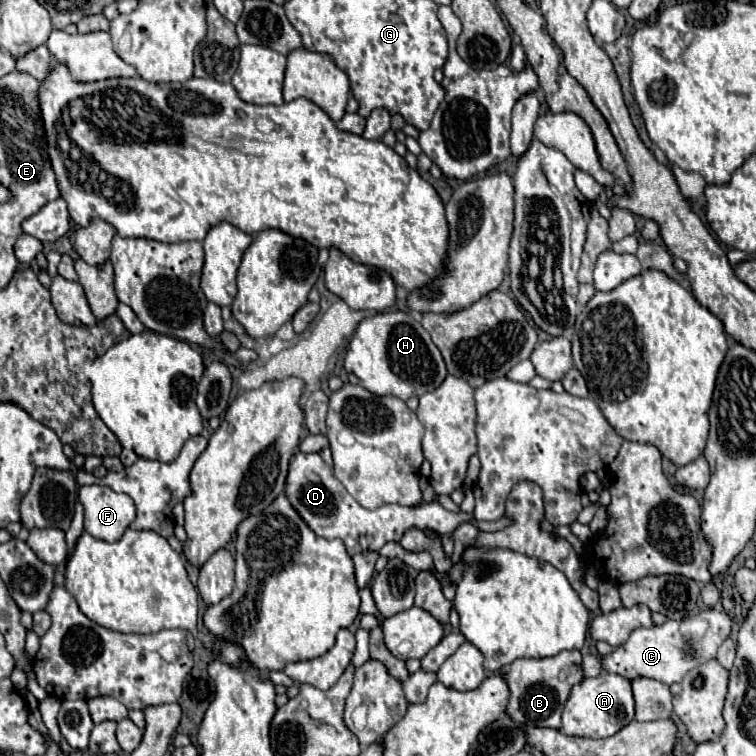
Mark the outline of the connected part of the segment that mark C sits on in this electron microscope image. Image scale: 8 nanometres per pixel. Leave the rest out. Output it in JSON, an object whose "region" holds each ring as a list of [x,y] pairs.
{"region":[[[705,609],[699,615],[687,619],[687,627],[683,625],[683,633],[681,625],[683,625],[681,621],[667,621],[659,627],[653,625],[653,627],[635,629],[623,645],[613,649],[613,653],[599,657],[603,671],[617,673],[629,681],[635,681],[639,677],[649,677],[673,685],[679,683],[691,669],[695,669],[695,665],[703,665],[703,661],[715,659],[719,645],[731,633],[729,615],[717,609]]]}

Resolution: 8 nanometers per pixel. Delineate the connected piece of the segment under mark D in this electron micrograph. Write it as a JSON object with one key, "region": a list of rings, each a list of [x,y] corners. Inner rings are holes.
{"region":[[[295,453],[289,465],[285,495],[291,501],[293,509],[303,517],[307,527],[325,539],[341,539],[347,547],[349,555],[355,553],[374,551],[389,543],[389,541],[401,541],[403,533],[409,529],[419,531],[435,531],[437,535],[453,533],[461,523],[467,523],[473,519],[473,513],[451,513],[443,509],[437,501],[421,505],[421,507],[403,507],[403,505],[381,505],[379,509],[363,509],[341,485],[341,481],[335,477],[333,469],[325,465],[319,453]]]}

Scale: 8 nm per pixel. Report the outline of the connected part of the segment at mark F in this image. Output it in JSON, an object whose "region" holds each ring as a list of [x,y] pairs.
{"region":[[[83,485],[79,501],[85,507],[85,531],[95,539],[113,543],[135,519],[133,499],[103,485]]]}

